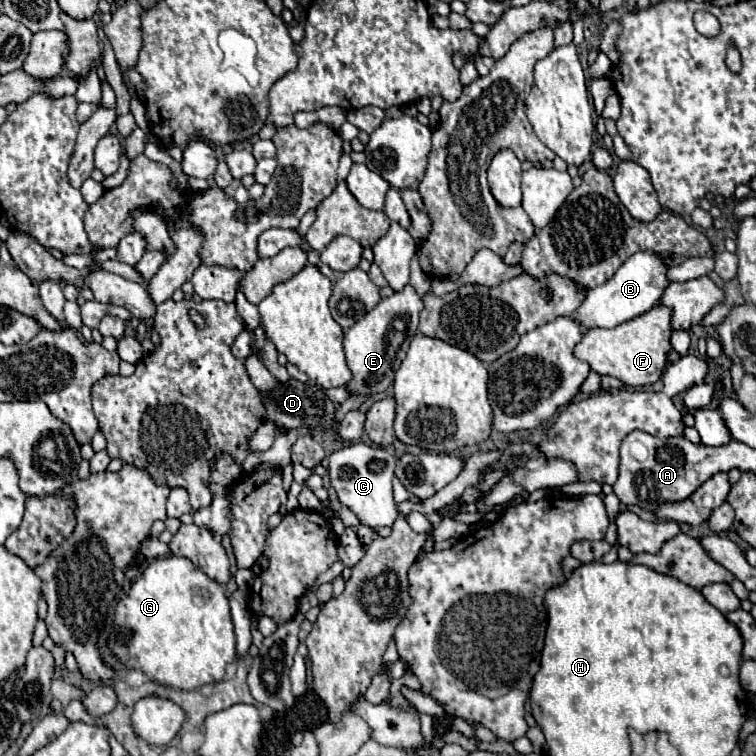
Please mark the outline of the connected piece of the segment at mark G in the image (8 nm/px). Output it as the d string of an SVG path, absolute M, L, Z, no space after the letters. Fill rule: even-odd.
M169 555L155 559L131 585L129 593L117 601L107 647L127 669L137 669L161 685L189 691L207 683L217 683L225 677L227 663L235 661L235 633L225 591L185 557Z

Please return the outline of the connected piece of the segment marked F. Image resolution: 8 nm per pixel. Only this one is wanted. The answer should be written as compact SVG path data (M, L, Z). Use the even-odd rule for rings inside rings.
M657 305L655 309L627 321L621 323L613 329L587 329L581 343L575 347L575 355L581 361L587 361L591 365L593 371L597 371L599 375L611 375L621 379L625 385L631 387L645 387L645 385L653 385L655 381L661 379L665 365L667 365L667 357L671 353L671 317L673 311L665 305Z

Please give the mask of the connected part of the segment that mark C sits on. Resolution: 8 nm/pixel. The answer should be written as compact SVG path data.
M353 443L339 451L333 451L329 457L329 479L331 487L337 491L341 505L349 507L357 519L367 527L391 527L397 519L397 507L393 501L393 469L395 455L379 445Z

